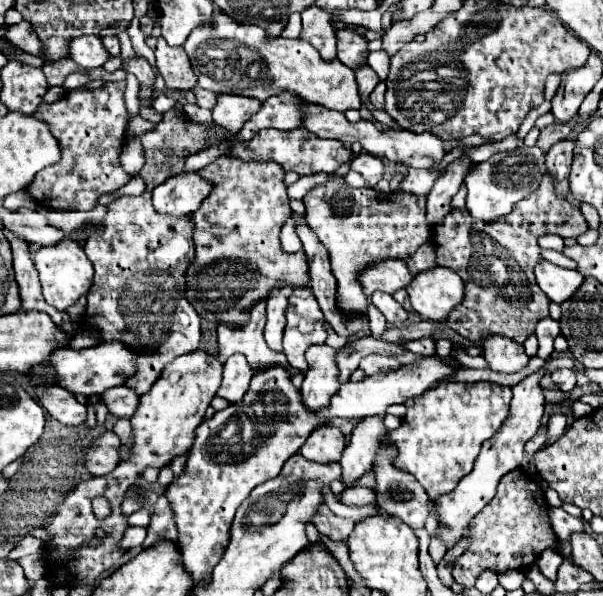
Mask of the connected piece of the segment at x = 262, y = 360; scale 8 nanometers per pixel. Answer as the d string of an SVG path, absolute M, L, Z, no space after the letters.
M266 300L248 308L248 322L242 326L218 326L218 358L224 362L228 356L240 352L248 358L252 368L282 364L288 366L282 352L274 352L264 342L262 330L266 324Z

